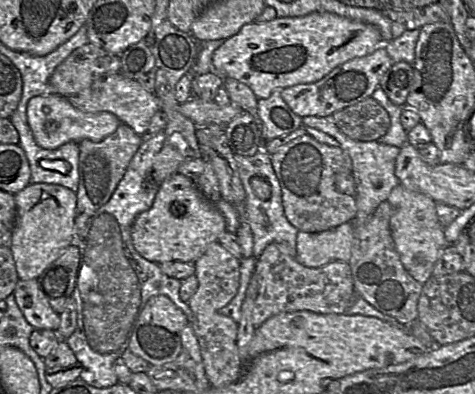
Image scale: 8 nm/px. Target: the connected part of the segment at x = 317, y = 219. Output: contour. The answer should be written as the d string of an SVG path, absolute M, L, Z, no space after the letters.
M305 134L280 147L270 157L280 184L285 216L299 231L327 231L356 217L356 198L339 192L335 186L337 173L352 171L351 158L341 147L321 143Z

